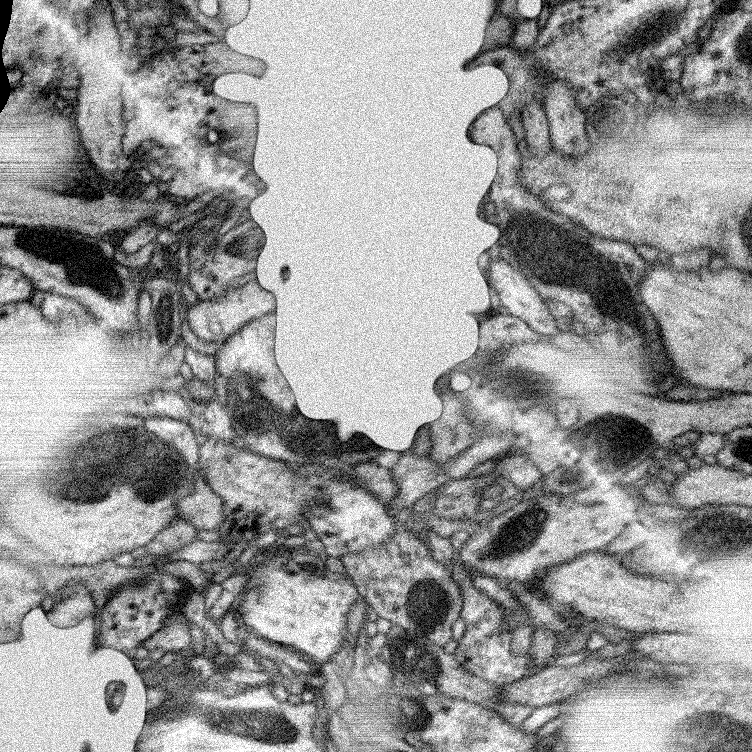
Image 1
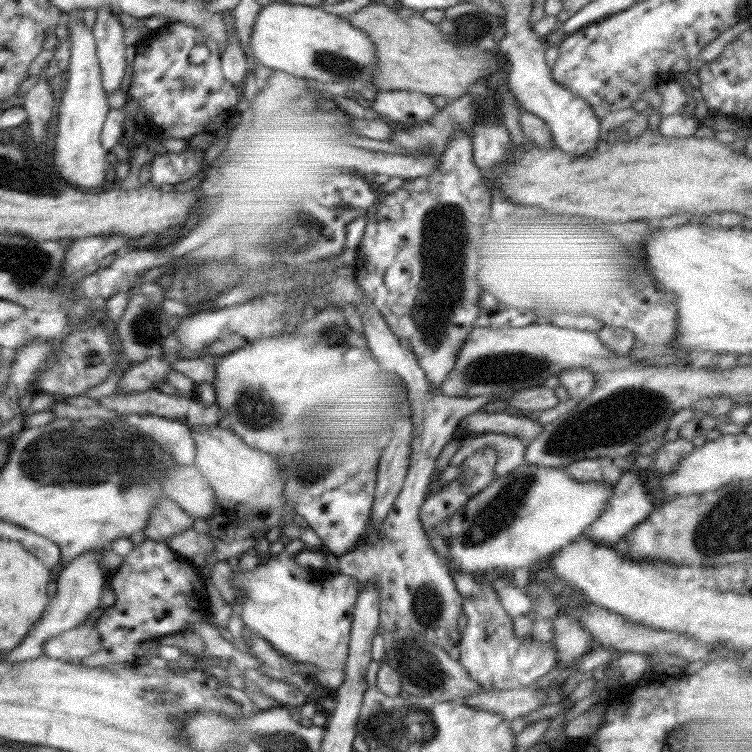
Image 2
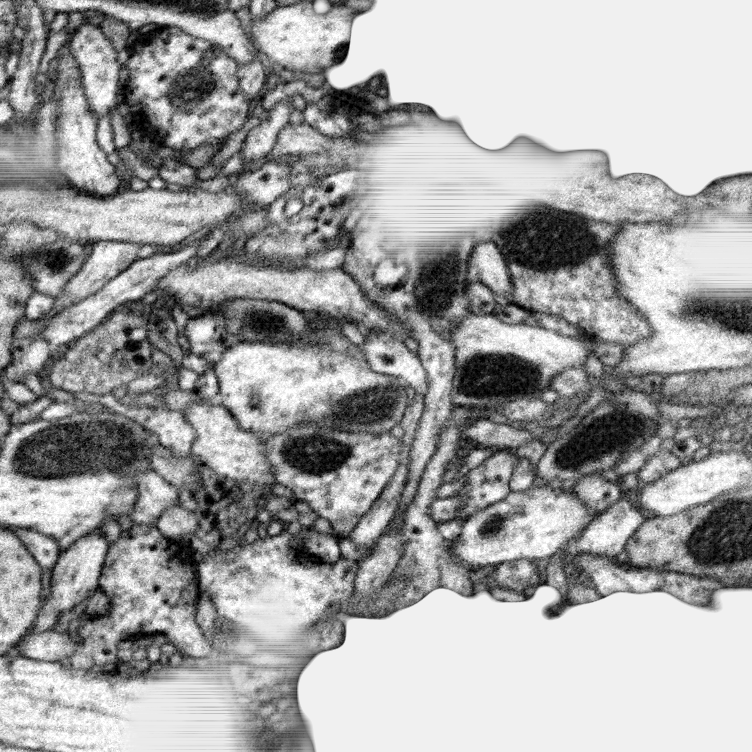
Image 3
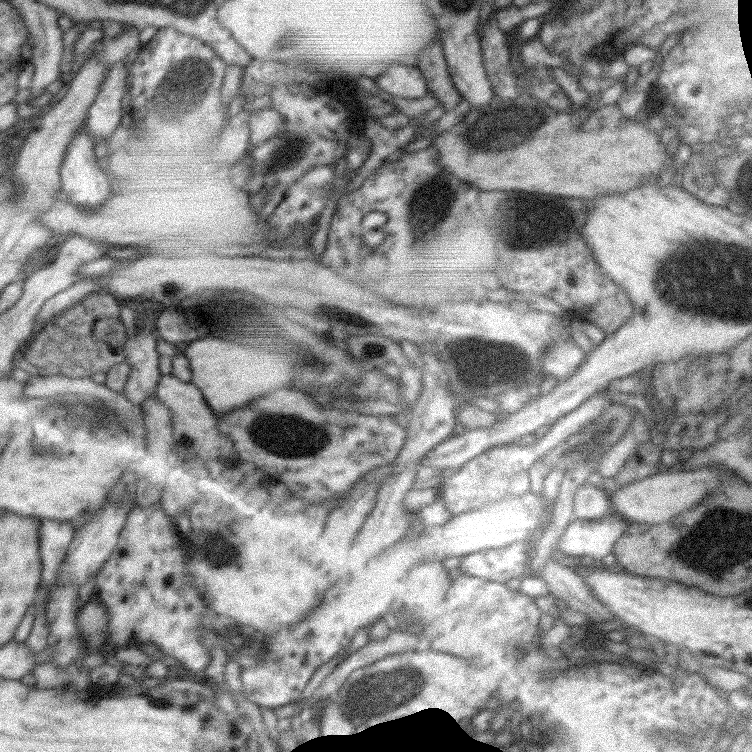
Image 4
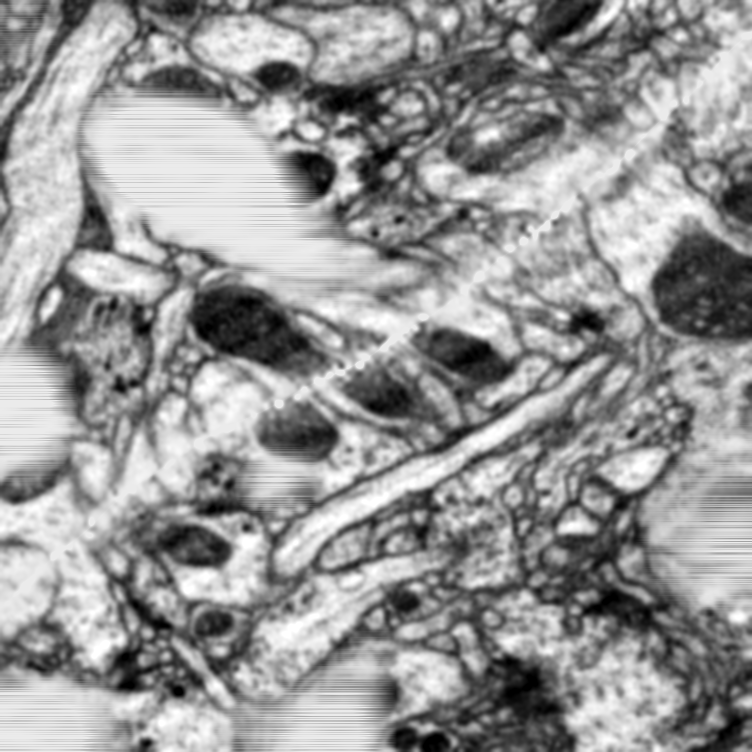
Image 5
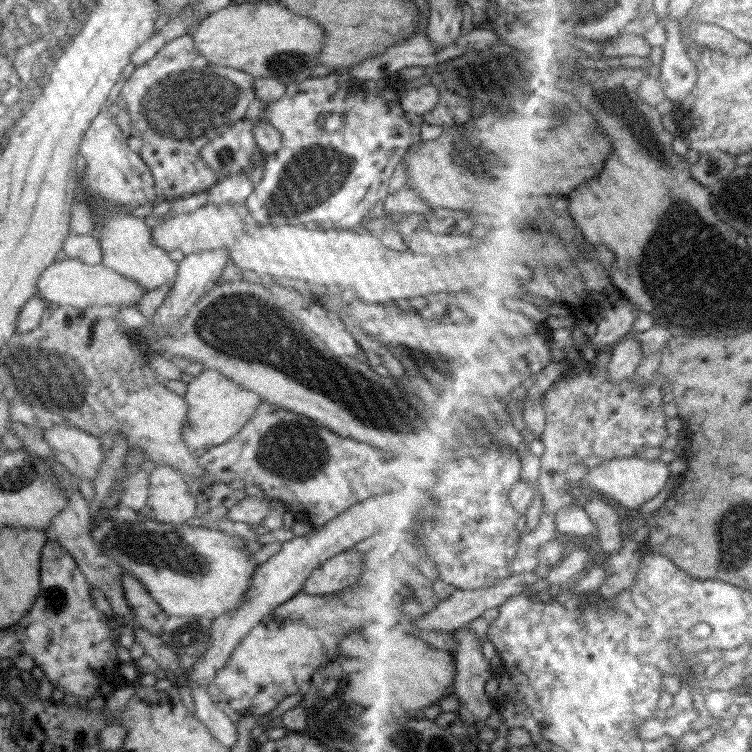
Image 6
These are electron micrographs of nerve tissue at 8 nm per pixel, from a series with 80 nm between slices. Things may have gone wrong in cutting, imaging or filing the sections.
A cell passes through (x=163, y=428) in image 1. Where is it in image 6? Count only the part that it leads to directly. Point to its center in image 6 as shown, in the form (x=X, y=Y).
(x=170, y=500)

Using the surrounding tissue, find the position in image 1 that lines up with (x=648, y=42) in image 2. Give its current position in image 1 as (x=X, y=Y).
(x=633, y=28)

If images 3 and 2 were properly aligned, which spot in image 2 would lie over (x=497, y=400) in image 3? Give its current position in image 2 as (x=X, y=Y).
(x=490, y=391)

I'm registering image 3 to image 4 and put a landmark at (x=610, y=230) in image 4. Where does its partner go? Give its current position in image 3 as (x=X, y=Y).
(x=620, y=253)

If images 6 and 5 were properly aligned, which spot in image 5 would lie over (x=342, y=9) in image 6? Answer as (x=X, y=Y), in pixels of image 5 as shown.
(x=321, y=21)

